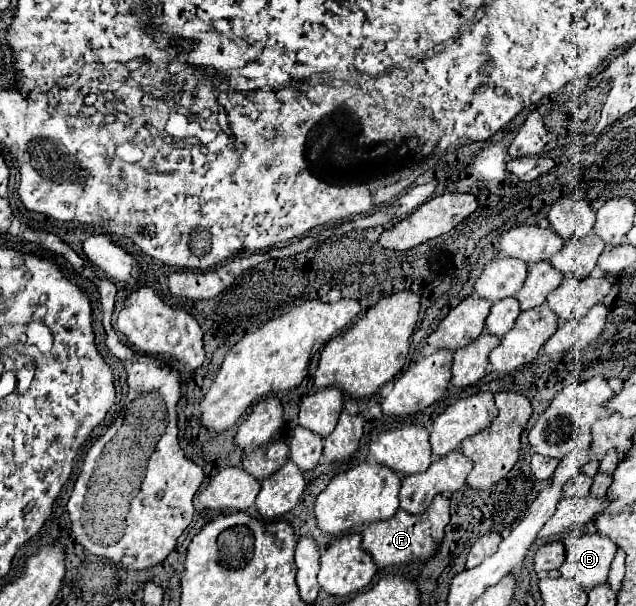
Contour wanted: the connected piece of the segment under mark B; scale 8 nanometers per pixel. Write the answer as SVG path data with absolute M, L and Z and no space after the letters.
M572 530L564 536L566 560L560 566L560 572L574 580L584 590L590 590L608 580L610 562L616 554L616 544L600 536L598 532Z

